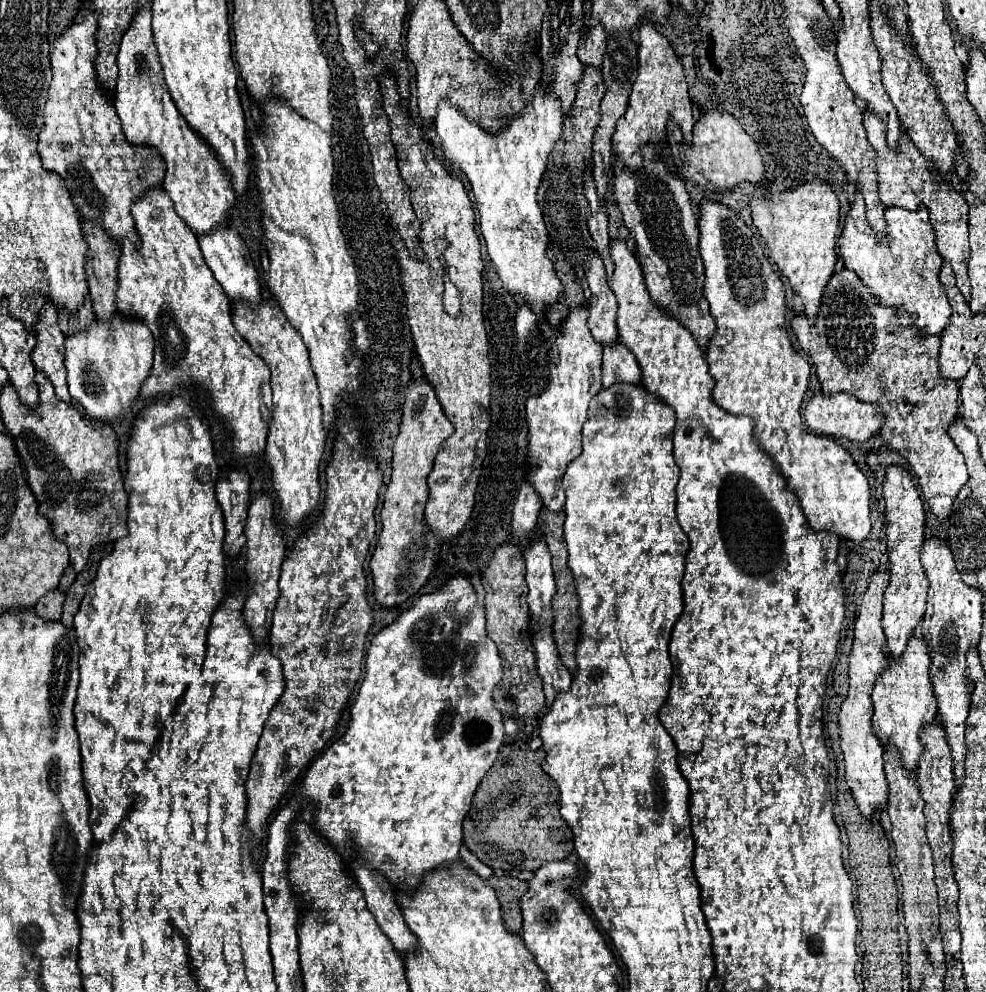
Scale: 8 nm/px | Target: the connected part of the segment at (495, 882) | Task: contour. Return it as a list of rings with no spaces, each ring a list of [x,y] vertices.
[[[510,875],[504,877],[492,877],[488,879],[492,889],[496,891],[500,905],[502,905],[502,917],[506,921],[506,927],[512,933],[520,933],[522,929],[522,913],[520,913],[520,897],[528,889],[526,881],[514,879]]]

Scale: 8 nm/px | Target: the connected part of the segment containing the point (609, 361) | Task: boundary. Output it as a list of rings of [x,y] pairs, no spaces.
[[[618,339],[614,345],[604,345],[604,365],[602,365],[602,385],[610,387],[616,381],[640,383],[640,367],[634,353]]]

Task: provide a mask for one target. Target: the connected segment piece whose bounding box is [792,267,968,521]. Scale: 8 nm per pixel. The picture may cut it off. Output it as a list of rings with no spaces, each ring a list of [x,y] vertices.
[[[846,267],[830,277],[814,323],[800,313],[792,317],[792,329],[800,347],[816,365],[816,375],[826,395],[850,393],[860,401],[880,405],[878,401],[890,399],[890,395],[882,395],[890,389],[876,389],[874,383],[882,377],[882,371],[888,371],[886,375],[894,381],[894,399],[890,399],[890,405],[880,405],[886,417],[880,435],[910,463],[932,513],[944,521],[968,475],[962,453],[946,433],[960,403],[956,381],[944,379],[938,369],[940,337],[930,335],[930,339],[922,339],[906,311],[878,307],[878,299]]]

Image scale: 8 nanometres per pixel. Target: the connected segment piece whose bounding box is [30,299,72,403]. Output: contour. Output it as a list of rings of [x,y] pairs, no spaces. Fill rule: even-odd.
[[[48,299],[42,307],[36,331],[36,345],[32,349],[32,363],[38,371],[44,371],[46,377],[52,381],[56,395],[70,403],[68,387],[66,387],[66,367],[64,367],[64,333],[58,327],[58,313],[56,305]]]

